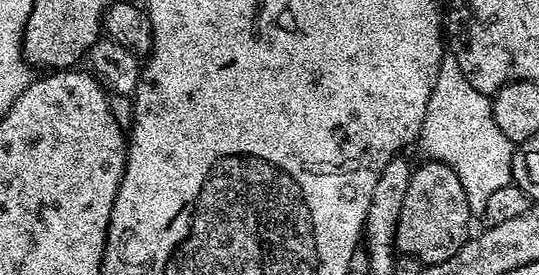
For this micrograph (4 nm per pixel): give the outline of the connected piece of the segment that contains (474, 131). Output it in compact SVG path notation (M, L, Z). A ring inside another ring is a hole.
M451 52L445 53L444 59L440 62L438 80L434 80L434 88L430 92L430 104L426 104L426 120L420 129L418 146L428 153L425 155L431 161L444 162L454 170L458 180L462 182L468 207L472 209L473 215L483 215L486 200L490 200L490 195L498 192L498 188L506 188L512 182L514 143L506 140L498 124L494 124L491 97L478 92L478 88L474 88L474 84L466 80L462 68L458 68L458 60L454 60Z

